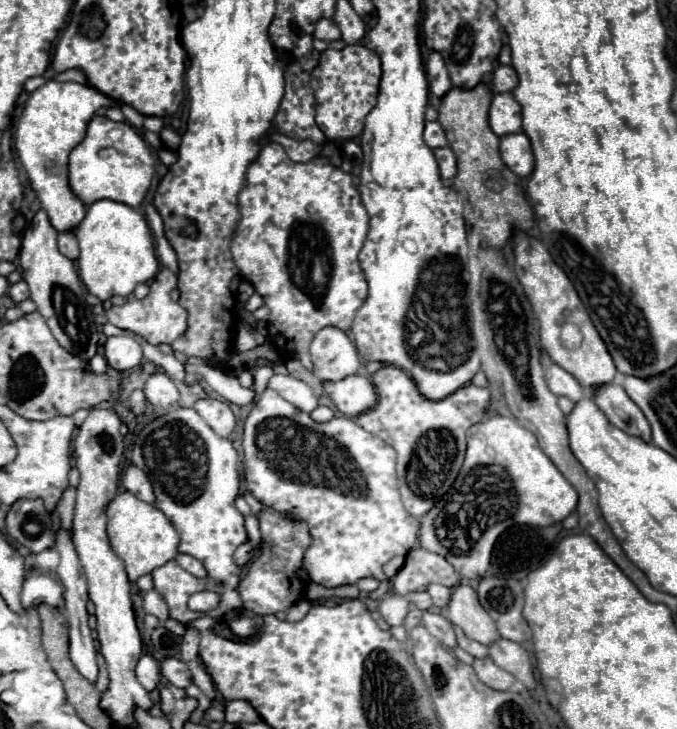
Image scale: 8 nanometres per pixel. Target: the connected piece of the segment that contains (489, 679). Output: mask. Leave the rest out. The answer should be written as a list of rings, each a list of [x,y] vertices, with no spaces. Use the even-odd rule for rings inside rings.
[[[484,658],[484,660],[474,660],[474,672],[478,674],[478,678],[486,684],[486,686],[490,686],[490,688],[494,688],[494,690],[508,690],[510,686],[512,686],[512,674],[510,672],[506,672],[506,670],[502,670],[500,666],[496,666],[490,658]]]

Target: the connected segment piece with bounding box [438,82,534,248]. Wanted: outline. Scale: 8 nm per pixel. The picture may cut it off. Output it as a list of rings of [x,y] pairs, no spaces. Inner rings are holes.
[[[484,82],[470,90],[452,88],[440,100],[438,122],[446,130],[448,144],[458,158],[458,174],[452,180],[454,188],[458,192],[466,192],[472,208],[480,214],[480,220],[484,222],[486,244],[492,248],[502,248],[512,238],[516,228],[526,232],[532,228],[534,220],[526,218],[528,204],[524,190],[522,186],[518,186],[518,178],[502,162],[498,150],[500,138],[488,126],[488,108],[492,96],[492,90]]]

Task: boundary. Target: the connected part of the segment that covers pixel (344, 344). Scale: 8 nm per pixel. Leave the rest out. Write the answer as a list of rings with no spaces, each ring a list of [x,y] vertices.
[[[322,328],[310,346],[314,374],[326,382],[338,382],[360,370],[360,358],[356,346],[346,332],[338,328]]]

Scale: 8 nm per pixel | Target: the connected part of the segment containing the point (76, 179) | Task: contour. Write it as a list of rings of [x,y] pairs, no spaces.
[[[98,114],[88,122],[84,140],[72,150],[68,168],[70,188],[84,204],[108,198],[136,208],[144,200],[155,176],[154,158],[144,138],[130,124],[114,122]]]

